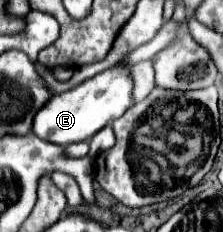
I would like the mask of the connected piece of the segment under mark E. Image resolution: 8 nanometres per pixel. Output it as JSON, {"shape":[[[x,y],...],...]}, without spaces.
{"shape":[[[116,64],[100,74],[96,74],[90,80],[84,80],[82,84],[74,86],[72,90],[66,90],[62,94],[56,94],[50,98],[40,112],[34,118],[34,134],[38,138],[44,138],[58,146],[68,146],[74,142],[84,142],[92,138],[100,128],[108,126],[112,120],[120,118],[130,106],[132,106],[132,80],[126,66]]]}

